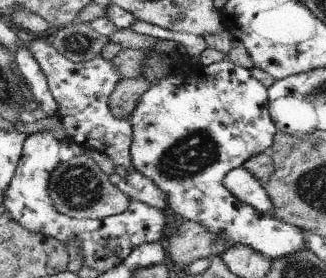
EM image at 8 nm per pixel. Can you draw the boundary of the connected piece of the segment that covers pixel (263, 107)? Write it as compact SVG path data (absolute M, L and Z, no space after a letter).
M224 59L212 65L192 66L176 75L170 74L166 79L152 83L140 95L127 120L132 128L128 147L130 163L134 171L150 179L166 195L168 210L216 235L225 249L245 245L270 259L286 257L300 249L308 251L300 228L239 202L221 182L228 171L242 166L248 157L270 147L277 132L268 113L267 88L258 83L249 70Z

